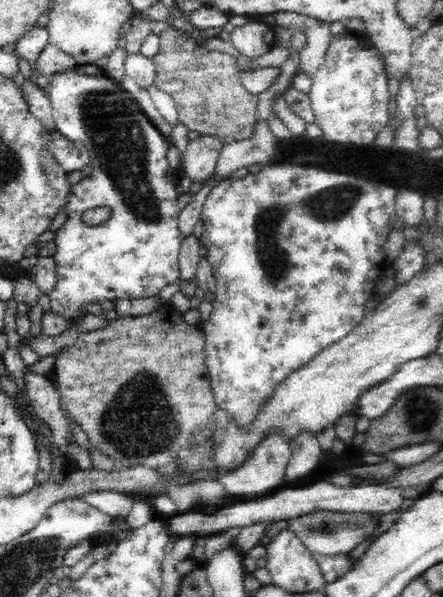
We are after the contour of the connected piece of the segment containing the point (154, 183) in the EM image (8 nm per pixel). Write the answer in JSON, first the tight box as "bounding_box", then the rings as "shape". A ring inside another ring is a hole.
{"bounding_box":[46,68,184,323],"shape":[[[78,68],[68,69],[52,76],[51,83],[46,88],[47,95],[49,96],[53,118],[55,121],[56,130],[60,131],[62,135],[66,136],[68,140],[78,141],[88,149],[90,164],[92,167],[92,172],[87,177],[83,178],[79,183],[71,185],[70,194],[68,194],[68,200],[64,204],[64,211],[66,212],[67,219],[63,226],[56,234],[56,254],[53,254],[54,260],[56,260],[56,272],[57,280],[54,290],[50,292],[50,307],[51,311],[60,316],[64,317],[68,323],[74,321],[80,321],[81,317],[84,317],[86,312],[84,312],[84,307],[90,302],[98,303],[104,302],[104,300],[122,300],[126,299],[136,299],[136,298],[148,298],[159,294],[160,290],[168,284],[177,283],[179,278],[179,254],[184,240],[184,235],[180,233],[180,227],[178,227],[178,215],[181,211],[178,207],[179,193],[176,192],[176,169],[168,166],[168,160],[166,159],[166,150],[168,150],[168,142],[162,138],[162,133],[158,131],[156,126],[152,124],[149,118],[141,112],[138,104],[133,100],[131,94],[125,91],[119,83],[116,83],[112,78],[102,74],[98,75],[88,75],[80,73]],[[100,206],[108,206],[111,210],[110,217],[98,225],[88,226],[82,221],[82,214],[90,208],[100,208]]]}

